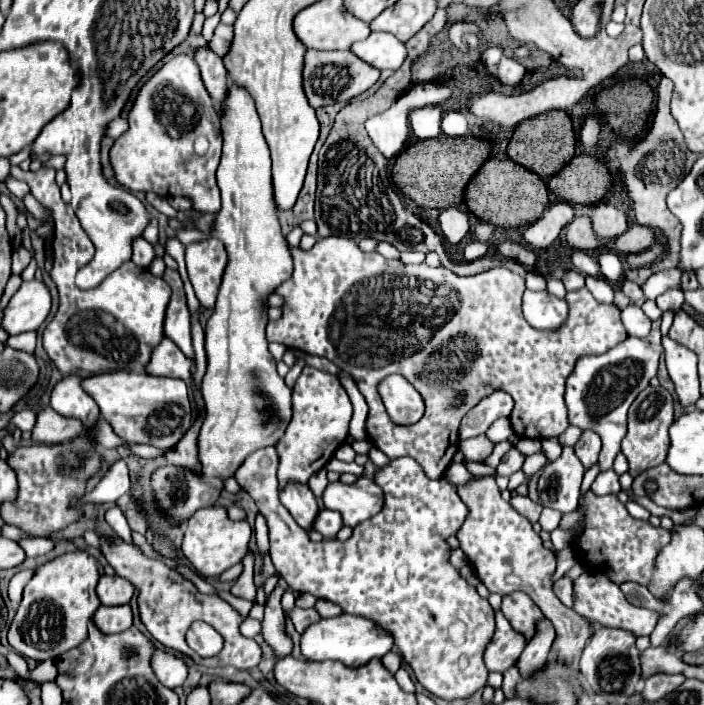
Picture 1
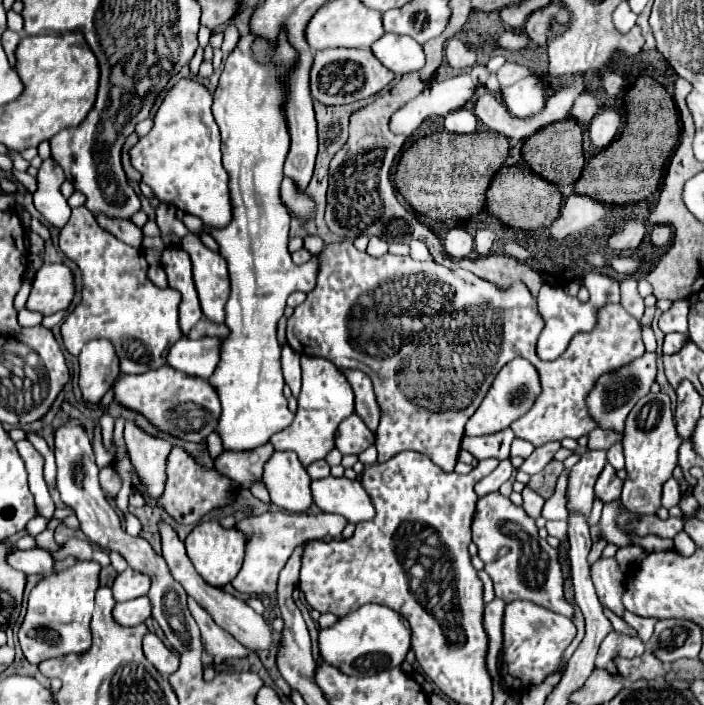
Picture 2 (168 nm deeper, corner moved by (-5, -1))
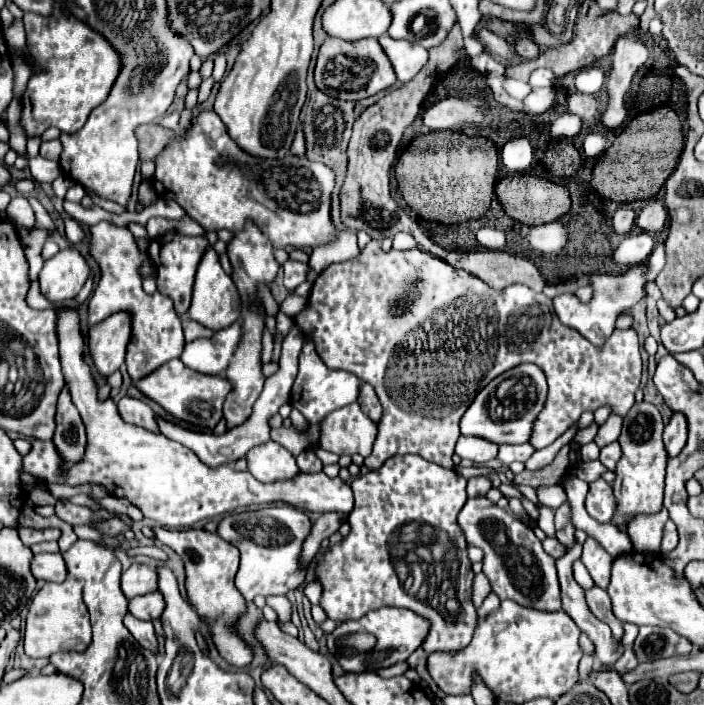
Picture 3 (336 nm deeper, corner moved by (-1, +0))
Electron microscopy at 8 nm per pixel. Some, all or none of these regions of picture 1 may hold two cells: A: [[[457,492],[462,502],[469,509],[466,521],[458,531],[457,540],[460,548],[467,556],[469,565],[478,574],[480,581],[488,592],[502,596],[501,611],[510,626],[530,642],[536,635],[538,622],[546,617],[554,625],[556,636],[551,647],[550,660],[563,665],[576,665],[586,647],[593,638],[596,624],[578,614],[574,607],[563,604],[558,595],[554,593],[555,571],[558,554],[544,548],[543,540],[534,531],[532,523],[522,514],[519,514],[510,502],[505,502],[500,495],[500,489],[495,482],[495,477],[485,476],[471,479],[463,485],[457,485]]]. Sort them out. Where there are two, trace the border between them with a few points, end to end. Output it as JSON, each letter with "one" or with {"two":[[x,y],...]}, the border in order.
{"A":{"two":[[502,597],[513,591],[522,591],[539,607],[544,616]]}}

